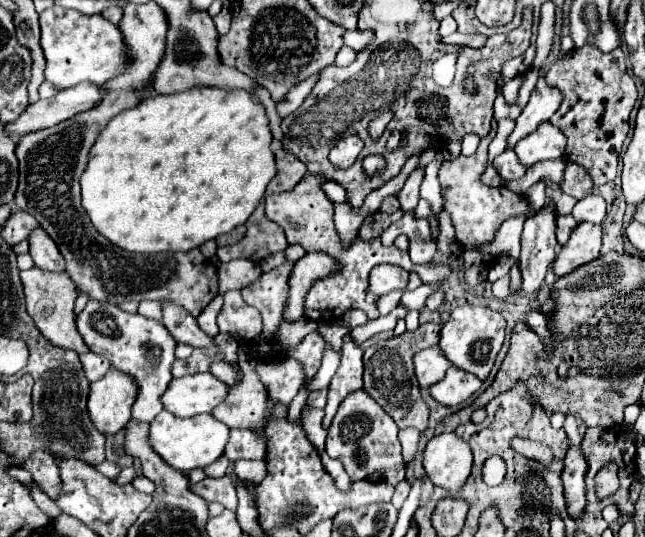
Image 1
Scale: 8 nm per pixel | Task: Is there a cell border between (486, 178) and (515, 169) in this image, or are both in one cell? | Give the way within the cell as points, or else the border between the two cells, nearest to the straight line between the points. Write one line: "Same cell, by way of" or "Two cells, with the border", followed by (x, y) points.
Two cells, with the border (490, 162), (493, 164), (493, 167), (496, 169), (496, 172), (500, 175), (500, 178), (504, 181), (504, 183)

